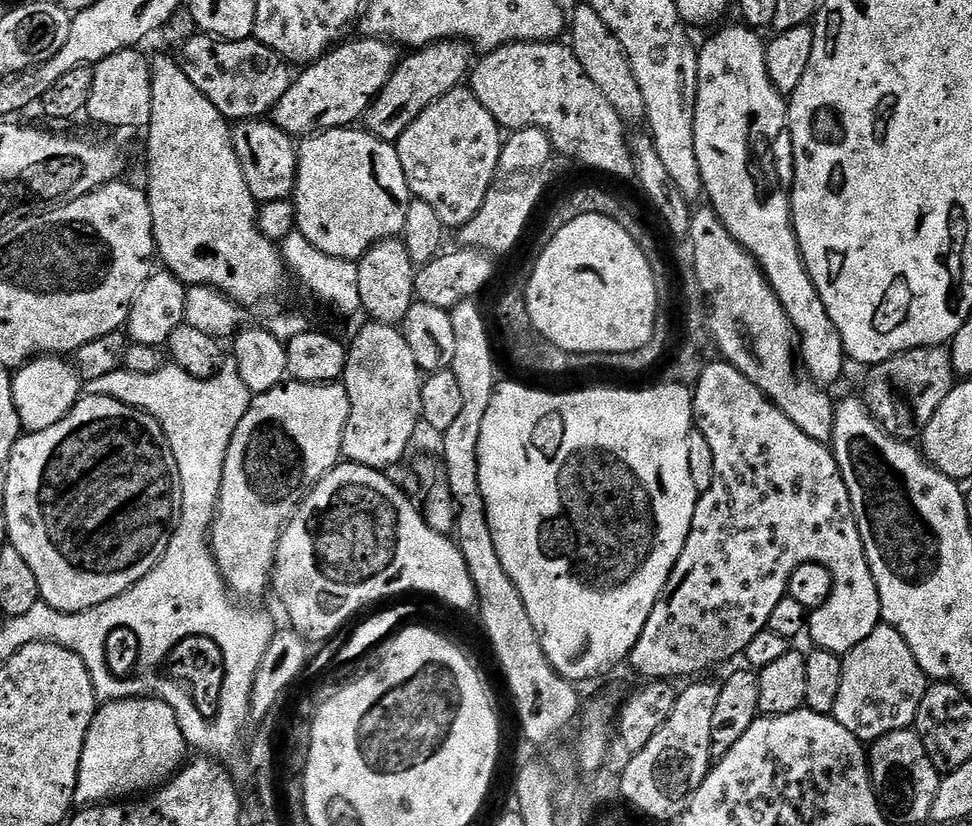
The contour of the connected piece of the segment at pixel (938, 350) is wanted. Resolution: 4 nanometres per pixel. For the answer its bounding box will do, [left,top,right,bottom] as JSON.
[862,346,954,442]

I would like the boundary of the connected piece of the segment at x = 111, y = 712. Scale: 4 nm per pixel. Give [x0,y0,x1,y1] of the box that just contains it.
[75,696,189,806]

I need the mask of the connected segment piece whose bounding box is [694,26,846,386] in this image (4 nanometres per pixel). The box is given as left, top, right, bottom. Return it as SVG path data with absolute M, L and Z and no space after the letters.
M747 26L739 27L722 29L717 36L712 36L705 42L704 48L702 44L698 52L698 90L696 91L696 109L694 110L694 154L698 154L698 170L702 170L704 196L706 197L707 203L716 211L718 218L726 226L726 230L757 260L761 270L764 271L765 278L768 280L768 285L776 291L776 296L782 302L786 314L792 320L792 327L795 335L798 337L798 356L802 361L803 367L806 369L807 375L815 380L817 384L829 386L828 384L834 383L844 372L844 364L846 365L844 343L834 326L834 322L830 322L830 314L826 314L826 306L822 306L822 298L818 294L818 290L806 270L804 259L800 253L800 247L796 241L796 231L792 225L792 206L789 197L786 195L785 189L783 192L780 189L779 182L776 181L776 156L772 153L772 147L775 146L776 139L780 136L780 131L783 128L785 131L786 125L788 124L788 100L770 82L770 74L766 70L765 41L763 39L760 41L756 37L759 35L753 29Z

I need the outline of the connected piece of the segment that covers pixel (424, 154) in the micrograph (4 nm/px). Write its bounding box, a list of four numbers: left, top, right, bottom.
[394,87,502,230]

